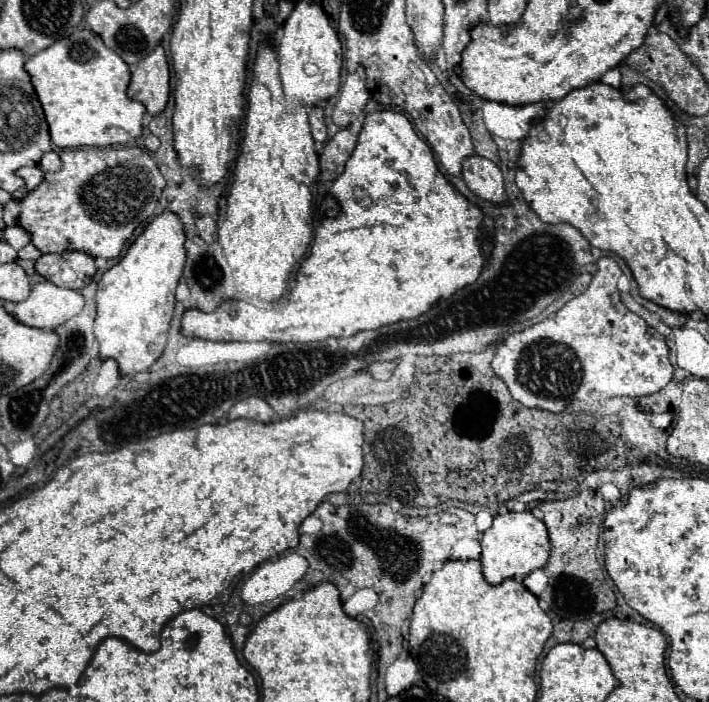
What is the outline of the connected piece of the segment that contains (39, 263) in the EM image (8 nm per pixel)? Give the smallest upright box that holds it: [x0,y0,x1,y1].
[35,252,95,290]

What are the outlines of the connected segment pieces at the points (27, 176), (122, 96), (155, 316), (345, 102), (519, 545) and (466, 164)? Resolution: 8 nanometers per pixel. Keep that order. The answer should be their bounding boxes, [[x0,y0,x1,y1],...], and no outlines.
[[15,166,43,198],[25,30,145,148],[95,212,187,376],[333,68,369,128],[481,510,551,584],[461,154,505,202]]

